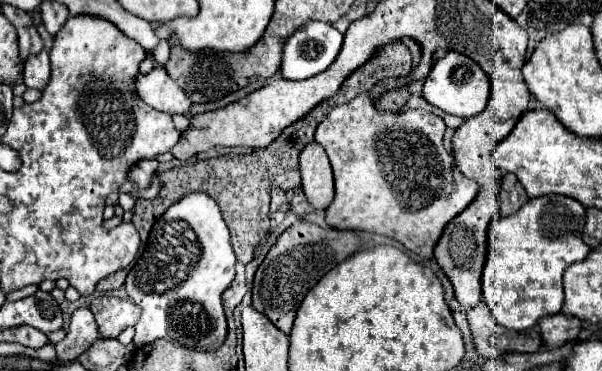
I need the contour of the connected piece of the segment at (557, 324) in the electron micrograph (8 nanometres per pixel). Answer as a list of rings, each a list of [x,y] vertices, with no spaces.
[[[553,314],[553,316],[543,316],[539,320],[541,328],[541,338],[549,348],[559,348],[563,344],[575,342],[581,332],[581,320],[569,314]]]

